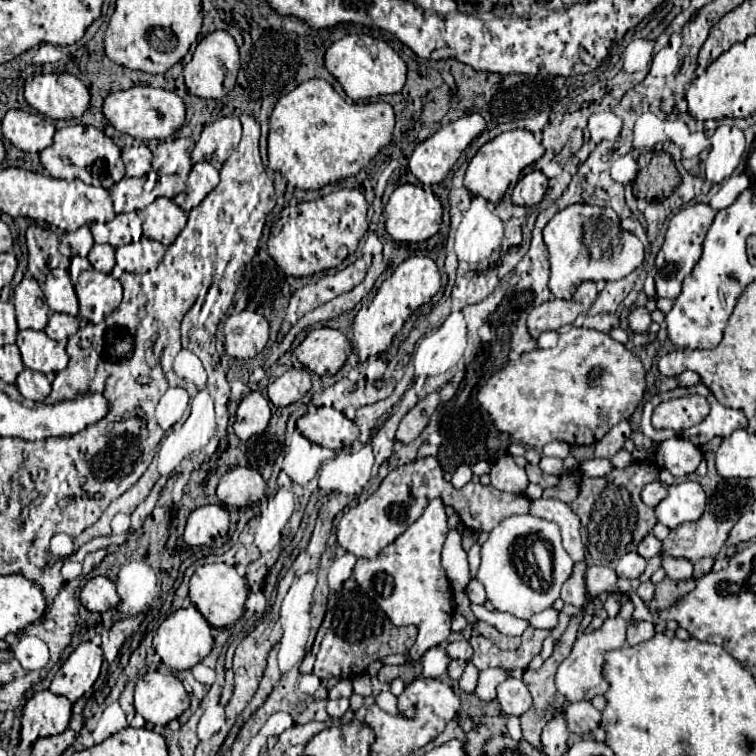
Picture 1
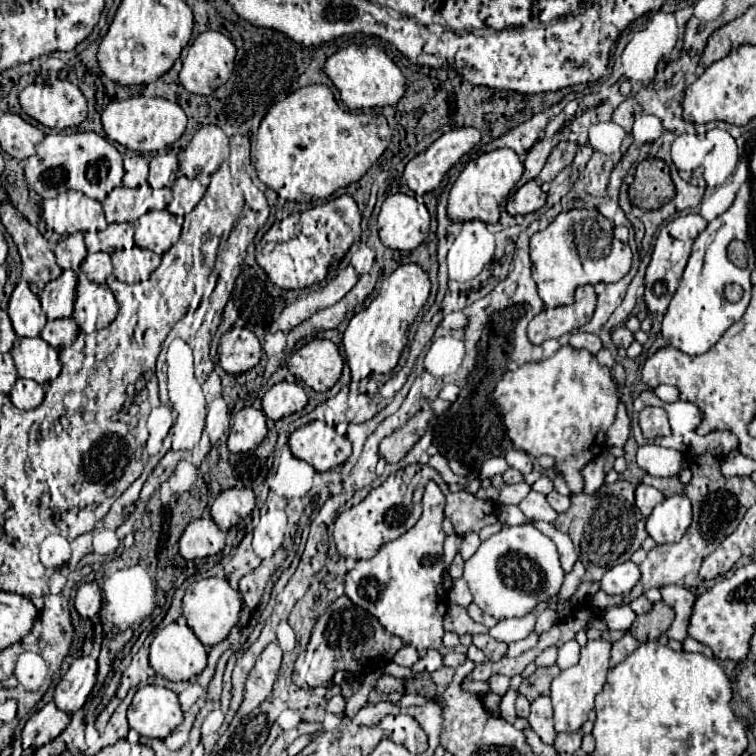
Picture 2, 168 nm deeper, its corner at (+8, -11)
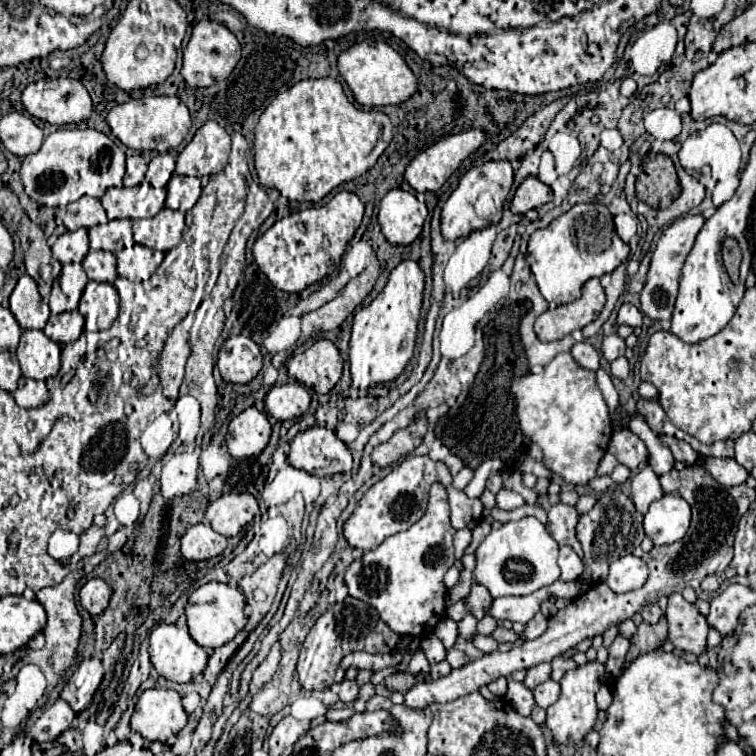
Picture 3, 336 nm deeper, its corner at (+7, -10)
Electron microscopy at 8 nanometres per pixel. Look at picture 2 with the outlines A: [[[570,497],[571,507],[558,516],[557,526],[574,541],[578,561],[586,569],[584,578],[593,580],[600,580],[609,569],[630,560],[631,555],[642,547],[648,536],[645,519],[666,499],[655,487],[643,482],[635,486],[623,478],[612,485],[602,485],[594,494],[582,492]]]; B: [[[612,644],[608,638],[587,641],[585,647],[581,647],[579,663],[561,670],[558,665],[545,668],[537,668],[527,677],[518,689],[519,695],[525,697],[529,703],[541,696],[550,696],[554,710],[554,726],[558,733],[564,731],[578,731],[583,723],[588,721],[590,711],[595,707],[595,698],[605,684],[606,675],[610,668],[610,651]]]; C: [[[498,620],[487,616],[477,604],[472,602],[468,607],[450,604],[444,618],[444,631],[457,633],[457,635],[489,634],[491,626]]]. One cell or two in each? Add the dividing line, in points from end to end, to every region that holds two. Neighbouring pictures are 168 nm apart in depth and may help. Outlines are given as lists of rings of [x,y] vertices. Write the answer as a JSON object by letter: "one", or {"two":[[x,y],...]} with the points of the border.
{"A":{"two":[[636,486],[634,489],[635,506],[645,518]]},"B":{"two":[[561,670],[549,683],[550,695]]},"C":{"two":[[466,607],[466,612],[476,622],[484,623],[489,628]]}}

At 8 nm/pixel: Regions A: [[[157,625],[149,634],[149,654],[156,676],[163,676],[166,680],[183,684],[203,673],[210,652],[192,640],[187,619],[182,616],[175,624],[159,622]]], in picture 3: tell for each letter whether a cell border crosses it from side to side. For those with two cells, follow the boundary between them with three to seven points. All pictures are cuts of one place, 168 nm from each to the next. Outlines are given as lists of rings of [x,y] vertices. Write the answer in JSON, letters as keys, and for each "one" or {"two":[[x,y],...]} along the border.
{"A":"one"}

